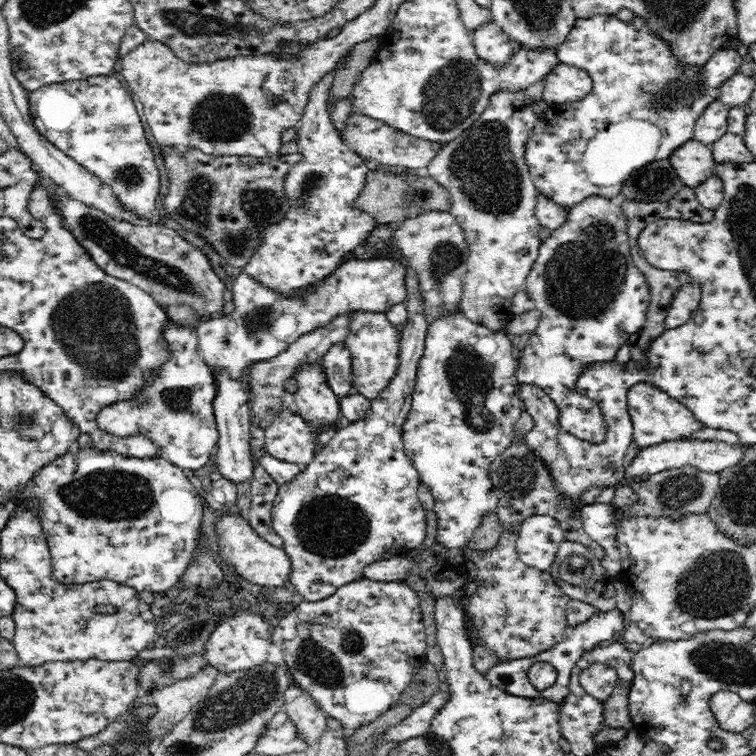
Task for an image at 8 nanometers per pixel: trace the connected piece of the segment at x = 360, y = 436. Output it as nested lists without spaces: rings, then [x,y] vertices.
[[[412,270],[407,276],[408,294],[409,298],[406,300],[407,311],[409,314],[408,322],[404,330],[400,334],[399,340],[399,360],[396,373],[388,380],[388,384],[380,391],[380,394],[371,400],[371,407],[369,411],[360,418],[360,420],[353,421],[350,424],[342,427],[335,435],[332,435],[325,445],[318,450],[315,457],[305,466],[301,471],[288,482],[279,484],[278,496],[275,498],[273,509],[271,510],[273,529],[276,534],[281,536],[283,546],[288,558],[291,562],[291,572],[289,574],[289,582],[296,587],[299,594],[303,597],[305,602],[320,602],[333,596],[338,588],[344,587],[346,584],[363,580],[365,577],[365,569],[370,562],[378,558],[388,558],[394,555],[404,555],[416,550],[420,545],[425,543],[427,539],[427,513],[422,509],[420,500],[418,499],[418,486],[420,486],[421,478],[418,471],[412,466],[406,450],[403,447],[403,424],[411,411],[414,391],[416,388],[417,378],[419,375],[420,361],[424,356],[425,340],[427,339],[427,330],[430,322],[424,319],[420,306],[420,295],[416,295],[416,277],[412,274]]]

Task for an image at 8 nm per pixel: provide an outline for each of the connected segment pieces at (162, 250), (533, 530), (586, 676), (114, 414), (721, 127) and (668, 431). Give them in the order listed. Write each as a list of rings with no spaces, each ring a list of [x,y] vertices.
[[[50,183],[62,200],[60,209],[67,216],[72,233],[110,276],[143,288],[162,310],[170,306],[190,306],[199,318],[207,319],[212,319],[214,314],[224,314],[230,292],[202,248],[188,242],[178,230],[166,229],[164,225],[133,225],[124,218],[114,218],[102,209],[75,201],[62,187]]]
[[[536,515],[525,518],[518,527],[519,535],[515,543],[519,559],[530,567],[548,570],[556,560],[560,545],[567,539],[559,522],[552,516]]]
[[[595,662],[581,671],[579,679],[588,694],[606,702],[616,686],[618,676],[614,667],[607,663]]]
[[[168,326],[167,337],[171,341],[173,355],[163,374],[150,388],[150,403],[144,403],[143,407],[132,406],[132,403],[116,403],[103,408],[98,421],[102,429],[118,436],[148,429],[151,436],[163,445],[164,459],[193,473],[209,464],[212,450],[219,443],[215,400],[218,399],[220,385],[215,373],[197,355],[198,343],[194,330]]]
[[[715,102],[696,122],[694,139],[710,146],[720,142],[728,134],[730,112],[731,109],[724,102]]]
[[[638,384],[628,393],[629,412],[635,425],[635,442],[641,449],[655,444],[675,441],[680,436],[698,430],[703,426],[685,404],[666,393],[653,390],[647,384]]]

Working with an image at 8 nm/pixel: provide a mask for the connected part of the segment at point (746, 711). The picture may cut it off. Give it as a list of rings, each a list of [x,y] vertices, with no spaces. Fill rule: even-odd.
[[[717,692],[711,698],[711,706],[722,726],[735,732],[740,732],[754,720],[751,704],[736,692]]]

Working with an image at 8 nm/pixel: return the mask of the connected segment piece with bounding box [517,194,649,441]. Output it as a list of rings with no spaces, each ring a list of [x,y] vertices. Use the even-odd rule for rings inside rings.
[[[592,194],[581,200],[576,206],[567,211],[567,220],[559,228],[552,230],[551,236],[541,242],[539,248],[539,259],[535,262],[535,267],[530,271],[527,278],[527,293],[535,302],[535,308],[541,312],[541,319],[537,329],[532,333],[525,344],[524,350],[518,361],[517,377],[522,385],[534,385],[540,387],[548,396],[552,397],[556,404],[559,405],[560,420],[564,429],[571,432],[574,436],[580,437],[582,440],[600,441],[604,438],[604,419],[598,404],[594,403],[590,398],[578,393],[577,384],[579,376],[590,372],[594,367],[602,367],[615,361],[618,350],[628,344],[631,336],[642,328],[647,317],[649,290],[645,276],[635,265],[632,253],[629,249],[628,237],[625,232],[625,220],[622,218],[620,205],[608,197]]]

